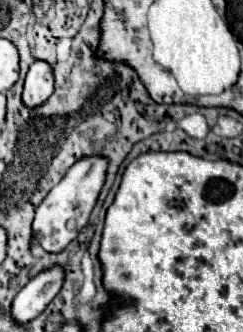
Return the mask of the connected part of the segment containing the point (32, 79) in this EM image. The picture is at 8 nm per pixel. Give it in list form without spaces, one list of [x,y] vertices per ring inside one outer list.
[[[34,62],[26,74],[24,90],[22,90],[22,104],[30,110],[42,106],[54,92],[54,76],[52,68],[46,62]]]

